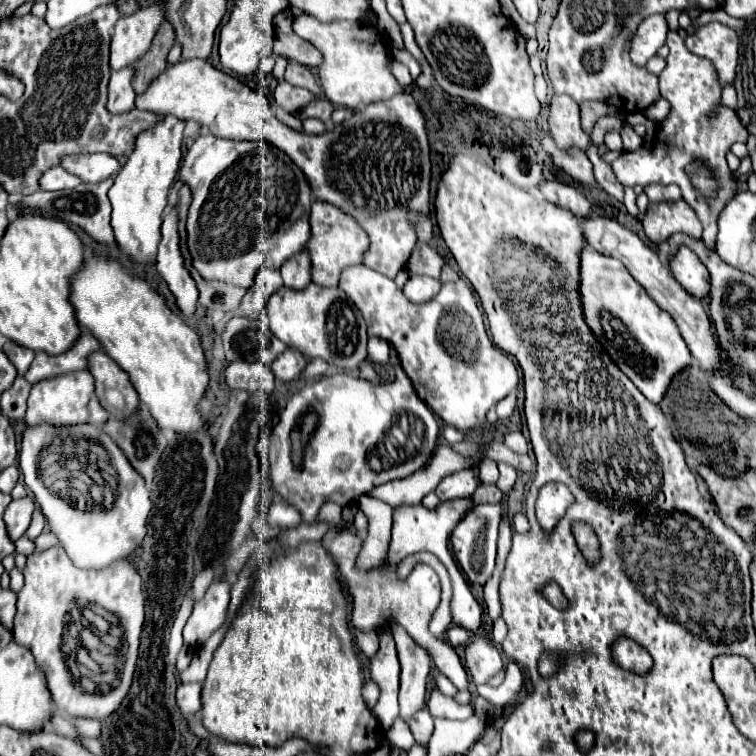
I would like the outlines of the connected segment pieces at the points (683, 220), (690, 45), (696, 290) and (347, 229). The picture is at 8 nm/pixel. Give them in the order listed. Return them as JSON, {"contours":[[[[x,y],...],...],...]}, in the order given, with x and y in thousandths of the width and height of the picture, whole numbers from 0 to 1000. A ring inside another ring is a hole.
{"contours":[[[[906,266],[858,271],[851,287],[851,303],[861,321],[874,324],[893,308],[906,308],[917,316],[927,316],[930,300],[922,282],[906,271]]],[[[935,30],[910,48],[906,60],[914,70],[935,75],[946,86],[954,112],[972,104],[978,81],[978,49],[970,38],[954,30]]],[[[901,327],[888,345],[888,361],[896,372],[901,372],[901,380],[917,390],[919,396],[935,396],[940,388],[940,366],[933,351],[925,345],[914,329]]],[[[414,263],[411,271],[411,319],[409,319],[409,340],[414,348],[411,372],[422,380],[448,380],[448,364],[456,353],[478,351],[480,340],[488,329],[488,313],[483,311],[480,300],[467,292],[464,284],[454,282],[448,274]]]]}

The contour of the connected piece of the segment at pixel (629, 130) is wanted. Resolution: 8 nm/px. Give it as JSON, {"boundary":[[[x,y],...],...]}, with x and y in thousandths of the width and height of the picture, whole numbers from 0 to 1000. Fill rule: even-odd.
{"boundary":[[[827,160],[824,171],[821,171],[821,181],[824,181],[824,197],[845,197],[848,194],[848,181],[837,173],[837,168]]]}

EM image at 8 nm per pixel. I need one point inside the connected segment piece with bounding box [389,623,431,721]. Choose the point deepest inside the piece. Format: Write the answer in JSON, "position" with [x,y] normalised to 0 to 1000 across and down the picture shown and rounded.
{"position":[549,878]}

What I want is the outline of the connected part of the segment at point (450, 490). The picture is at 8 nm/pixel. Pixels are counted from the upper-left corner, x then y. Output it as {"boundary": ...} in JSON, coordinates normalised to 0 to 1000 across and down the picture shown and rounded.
{"boundary":[[[610,623],[610,626],[599,626],[599,631],[589,631],[589,636],[583,636],[583,642],[578,642],[575,655],[583,663],[599,663],[599,660],[612,660],[626,655],[631,644],[631,634],[626,623]]]}

